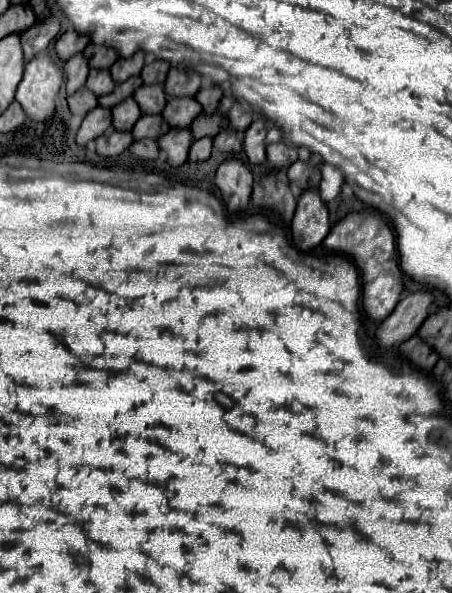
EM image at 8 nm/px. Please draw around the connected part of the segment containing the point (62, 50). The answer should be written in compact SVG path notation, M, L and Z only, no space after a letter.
M67 30L67 32L57 40L55 50L57 50L57 54L59 54L61 60L67 60L67 58L83 52L83 48L89 44L89 40L91 40L89 36L83 36L83 34L75 32L75 30Z

